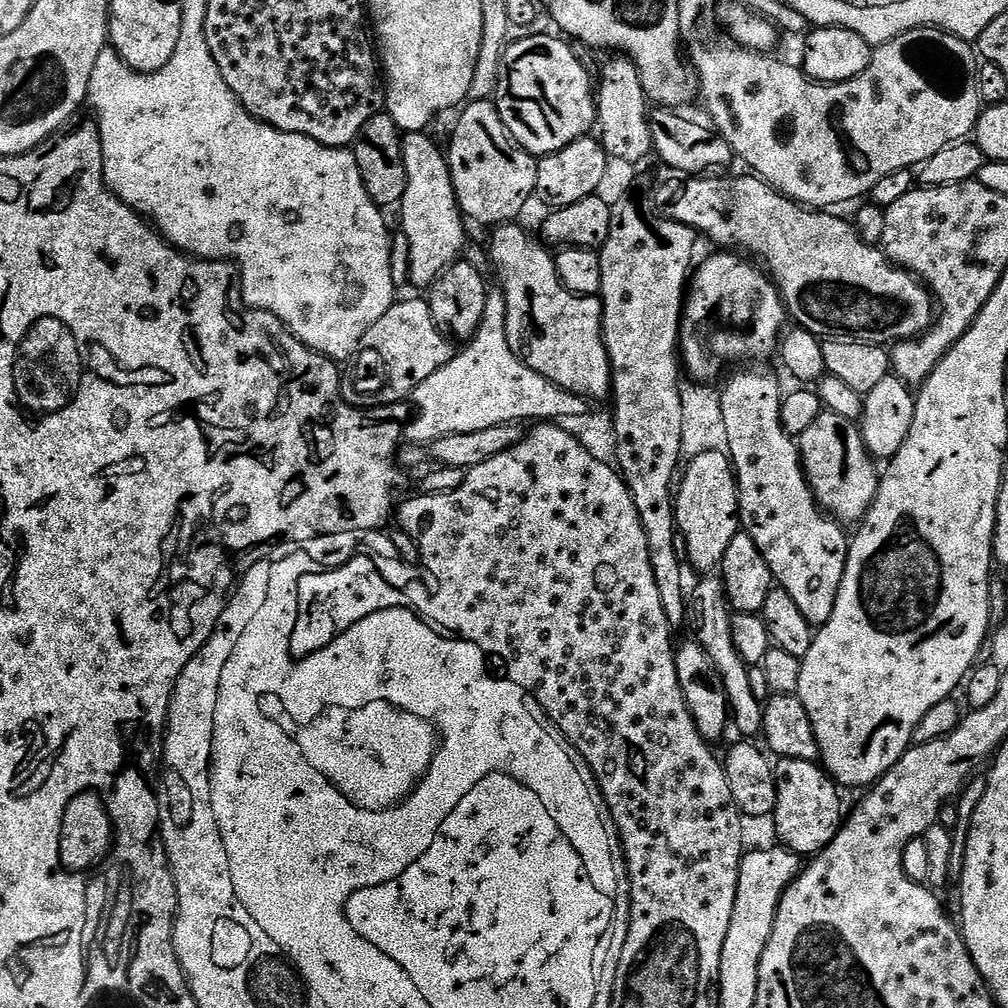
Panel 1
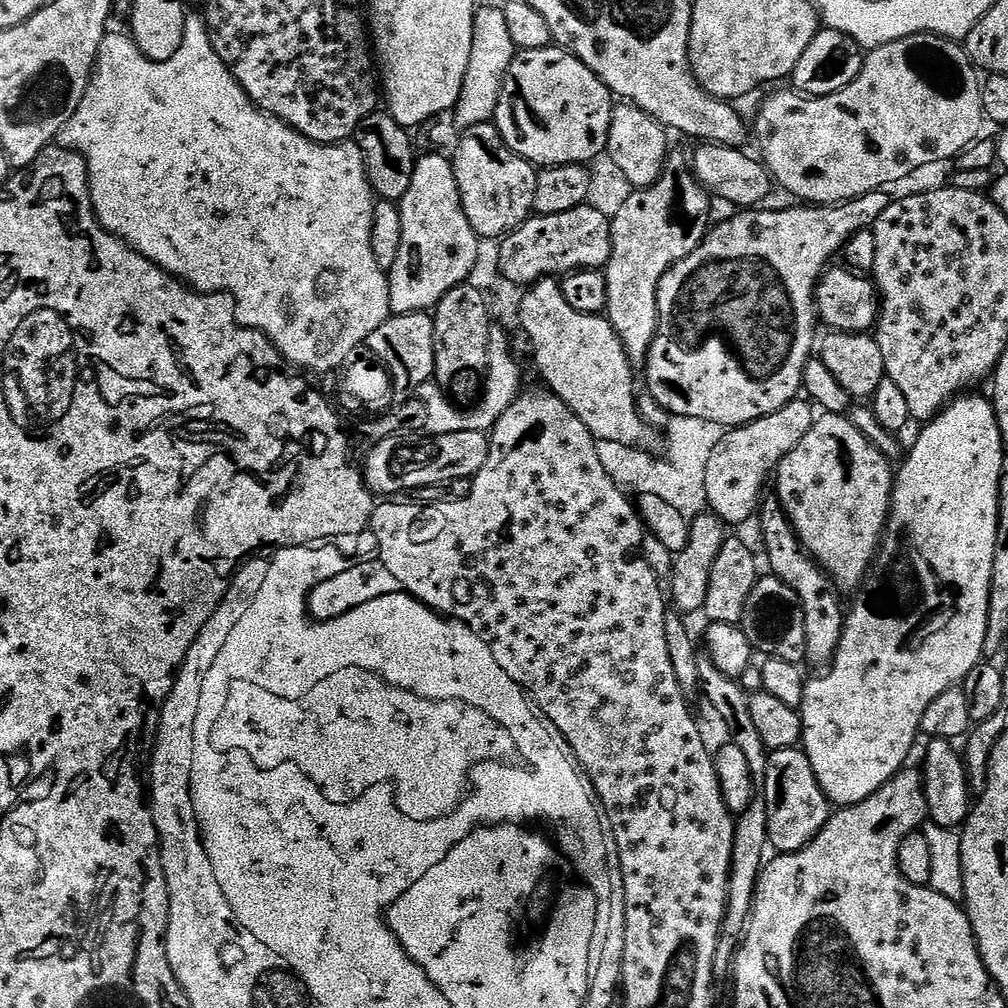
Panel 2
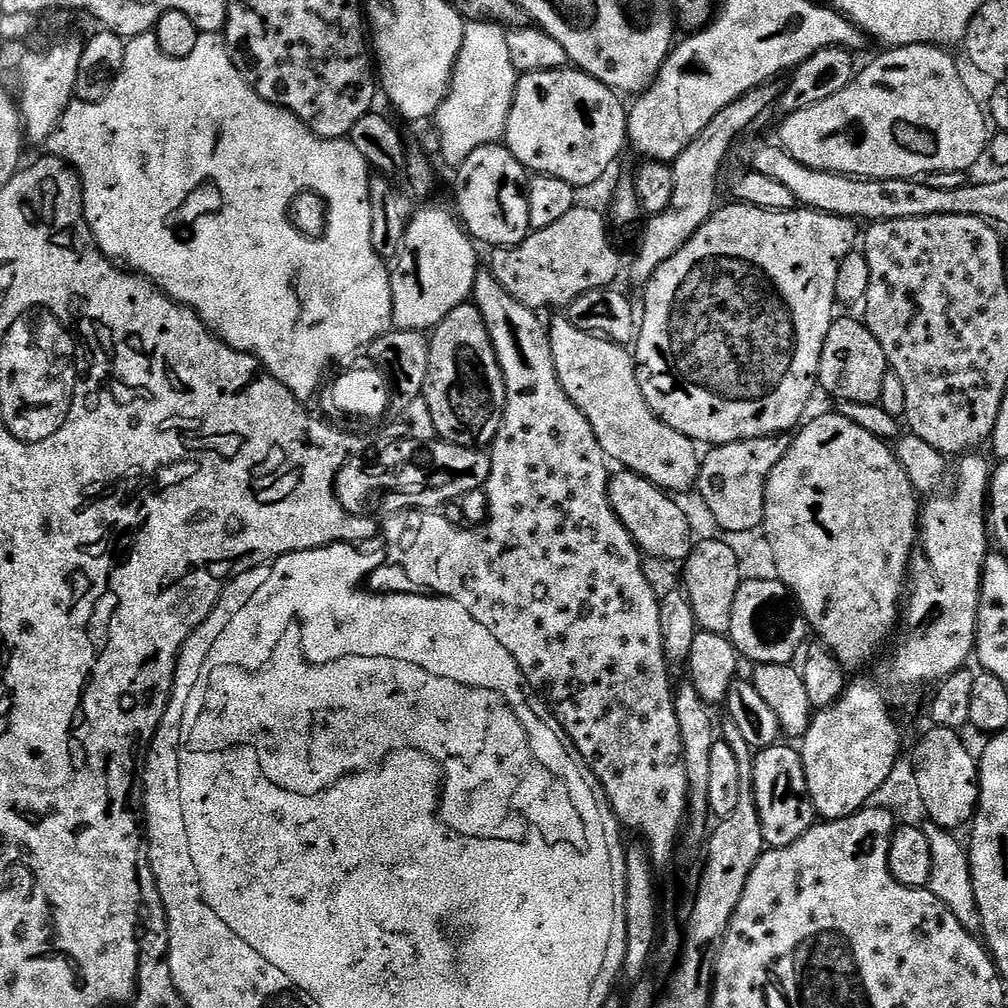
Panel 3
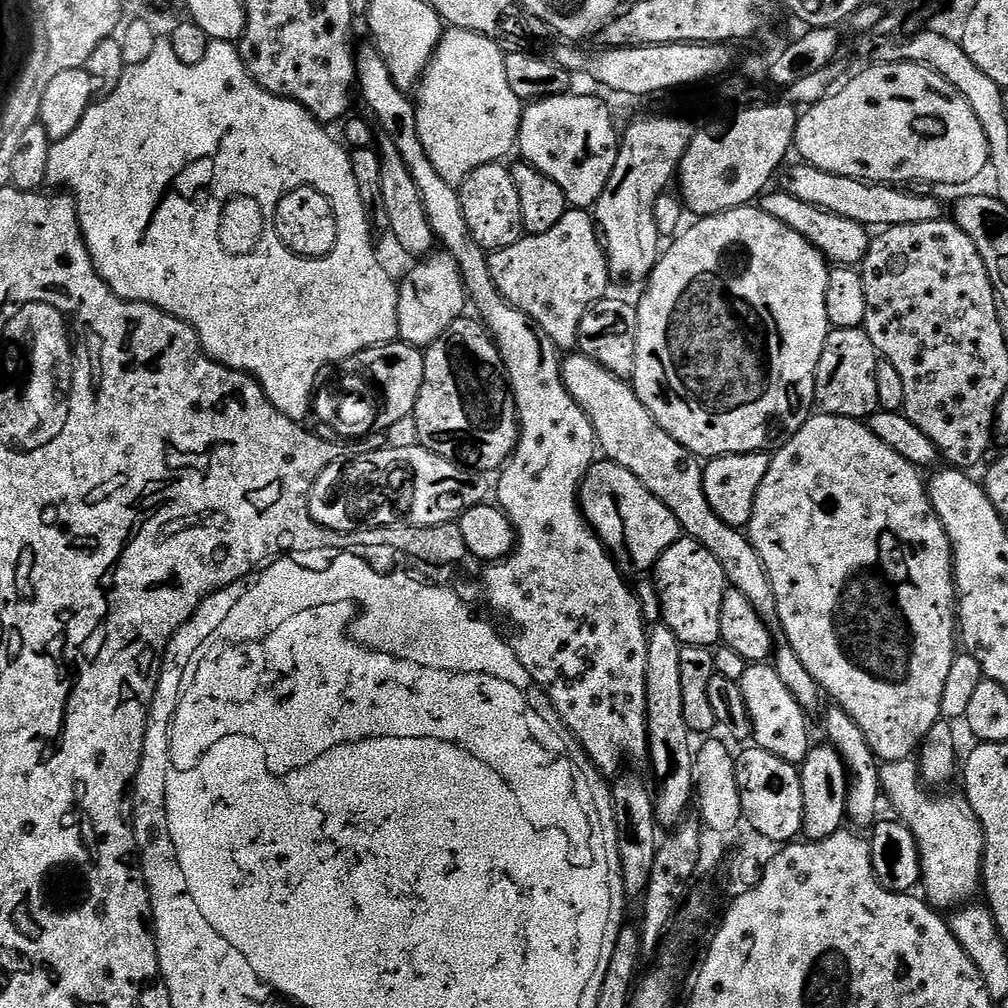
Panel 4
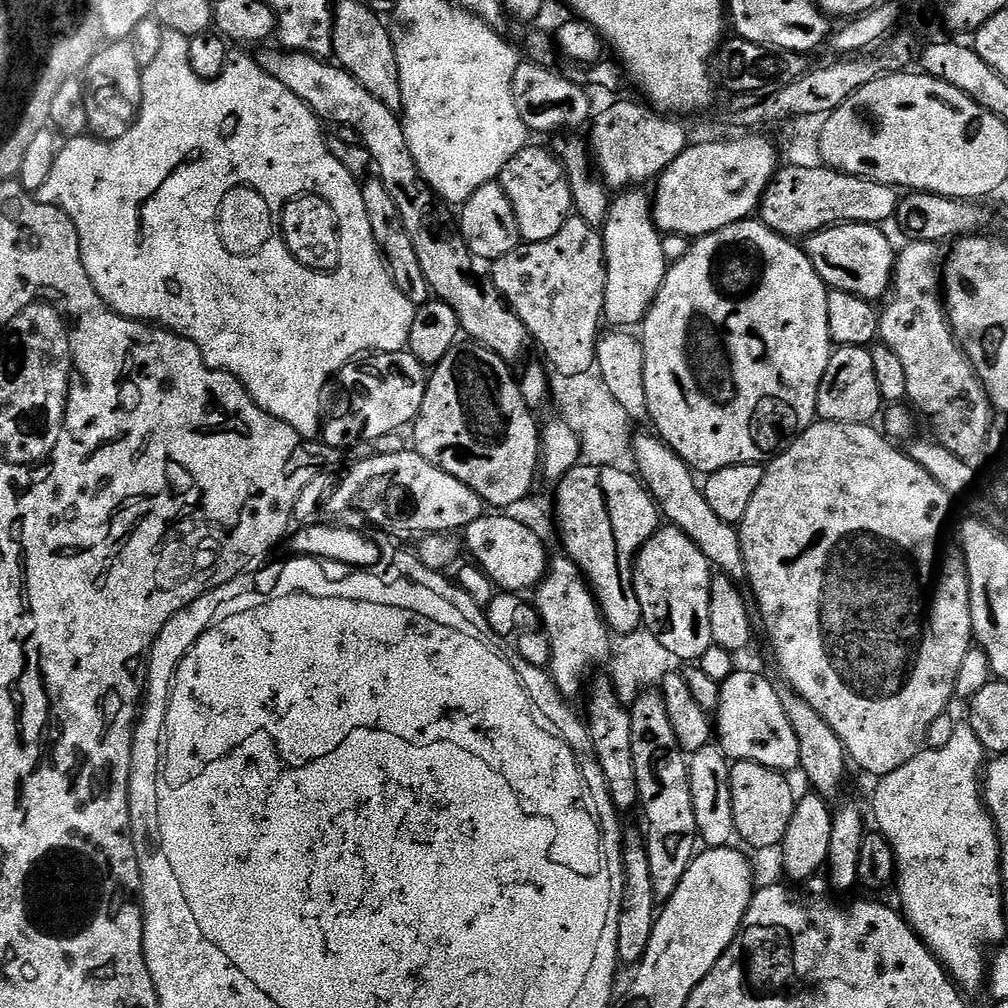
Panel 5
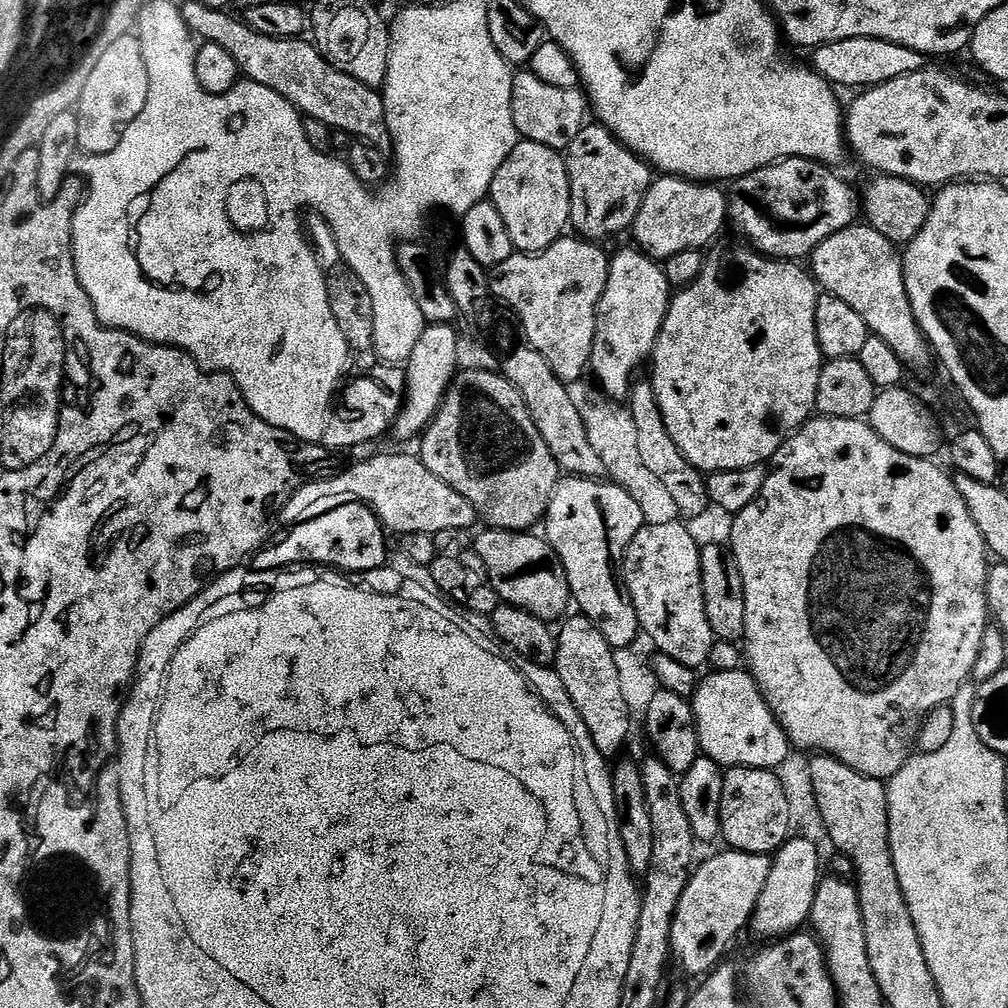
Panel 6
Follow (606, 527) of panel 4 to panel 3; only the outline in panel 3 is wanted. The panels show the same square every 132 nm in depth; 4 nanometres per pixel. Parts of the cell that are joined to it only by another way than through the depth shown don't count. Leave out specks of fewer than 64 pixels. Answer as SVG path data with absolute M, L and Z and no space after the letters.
M620 470L609 479L608 501L616 517L626 526L632 541L645 557L683 562L692 550L693 542L677 501L665 489L651 484L635 472Z

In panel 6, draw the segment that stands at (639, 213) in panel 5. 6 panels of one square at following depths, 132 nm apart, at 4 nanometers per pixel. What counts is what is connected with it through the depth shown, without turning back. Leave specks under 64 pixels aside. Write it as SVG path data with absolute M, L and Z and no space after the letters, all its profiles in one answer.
M629 246L621 250L617 256L611 257L608 266L608 281L606 290L600 299L598 314L596 315L596 333L592 343L591 371L596 371L599 387L609 397L624 398L631 393L634 381L637 379L640 367L649 363L651 354L656 348L658 334L664 325L664 319L668 313L668 302L674 295L673 289L668 283L663 267L652 257L641 252L635 246Z

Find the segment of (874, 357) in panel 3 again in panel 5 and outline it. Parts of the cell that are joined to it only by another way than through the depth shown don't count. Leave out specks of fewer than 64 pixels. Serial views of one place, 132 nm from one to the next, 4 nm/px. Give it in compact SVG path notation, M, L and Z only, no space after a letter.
M840 346L833 351L830 366L826 366L826 374L822 374L822 382L818 386L818 402L816 415L820 420L829 420L839 424L867 424L873 423L872 419L881 415L886 401L880 397L878 381L874 379L874 360L867 347Z

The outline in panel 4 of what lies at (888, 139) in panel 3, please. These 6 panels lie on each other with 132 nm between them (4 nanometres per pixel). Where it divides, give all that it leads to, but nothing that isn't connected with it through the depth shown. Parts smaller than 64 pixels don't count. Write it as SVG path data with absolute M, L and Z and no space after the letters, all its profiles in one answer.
M873 63L871 67L865 72L858 73L853 80L852 77L845 79L844 83L822 102L803 109L802 115L796 122L796 139L794 141L795 151L797 153L800 151L799 159L803 163L810 164L823 172L832 172L836 176L849 176L855 180L867 180L869 184L890 184L893 186L906 186L910 182L967 182L982 172L982 168L988 164L986 134L982 134L982 125L978 123L974 110L970 110L970 102L966 102L966 98L962 98L962 94L958 94L958 90L954 90L954 86L950 86L950 82L946 82L946 78L934 74L934 70L921 64Z

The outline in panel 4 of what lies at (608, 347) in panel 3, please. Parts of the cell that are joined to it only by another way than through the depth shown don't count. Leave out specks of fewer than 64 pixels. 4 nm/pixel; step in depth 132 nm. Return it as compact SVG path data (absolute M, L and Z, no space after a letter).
M568 354L560 365L560 377L568 393L576 399L577 406L590 418L596 431L596 443L599 451L618 466L630 470L654 498L658 498L678 518L681 533L687 539L696 540L714 558L718 558L718 566L722 566L724 577L728 579L728 588L738 590L738 594L746 597L746 602L758 610L762 622L772 635L774 648L774 667L778 678L786 685L786 690L794 694L794 702L802 706L805 713L819 713L822 708L822 693L818 682L810 678L810 670L802 666L798 654L794 654L794 646L788 644L784 628L778 618L778 598L774 598L774 586L770 586L770 578L766 574L766 566L762 558L758 558L758 550L749 542L741 529L726 526L714 510L710 510L710 502L706 502L704 489L704 470L701 461L686 446L682 446L642 406L638 394L627 379L614 376L594 358L583 354Z

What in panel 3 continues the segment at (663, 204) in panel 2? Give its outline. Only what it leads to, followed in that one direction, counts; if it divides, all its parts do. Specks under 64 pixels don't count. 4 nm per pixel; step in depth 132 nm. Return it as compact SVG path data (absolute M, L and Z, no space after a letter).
M773 82L763 84L730 102L726 110L722 110L714 117L714 122L678 154L676 160L671 161L672 178L674 180L674 192L670 198L670 204L664 212L659 212L656 216L647 217L648 225L644 228L644 233L640 236L640 245L636 248L636 261L632 264L632 276L641 282L647 282L690 238L699 228L701 228L712 213L718 207L716 201L716 179L720 176L720 170L724 166L724 159L728 156L728 151L732 148L732 143L767 110L775 105L780 99L782 91L779 83Z

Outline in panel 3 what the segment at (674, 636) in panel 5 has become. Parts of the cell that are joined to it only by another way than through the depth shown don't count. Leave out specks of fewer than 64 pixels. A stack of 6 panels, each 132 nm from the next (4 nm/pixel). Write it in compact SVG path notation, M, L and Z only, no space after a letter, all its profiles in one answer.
M721 540L693 544L687 560L683 561L682 591L688 597L697 625L705 632L727 633L734 594L738 594L741 583L738 558Z

